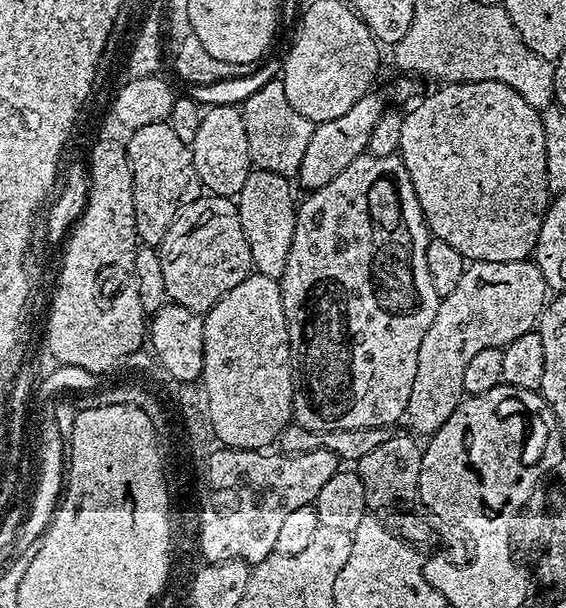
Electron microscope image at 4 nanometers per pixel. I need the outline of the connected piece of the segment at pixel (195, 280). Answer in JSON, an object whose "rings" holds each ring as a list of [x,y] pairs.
{"rings":[[[202,193],[194,202],[185,205],[176,214],[158,250],[169,300],[197,313],[207,313],[221,297],[234,289],[234,285],[239,285],[254,271],[250,245],[246,241],[246,233],[242,233],[242,221],[236,203],[226,195]]]}

